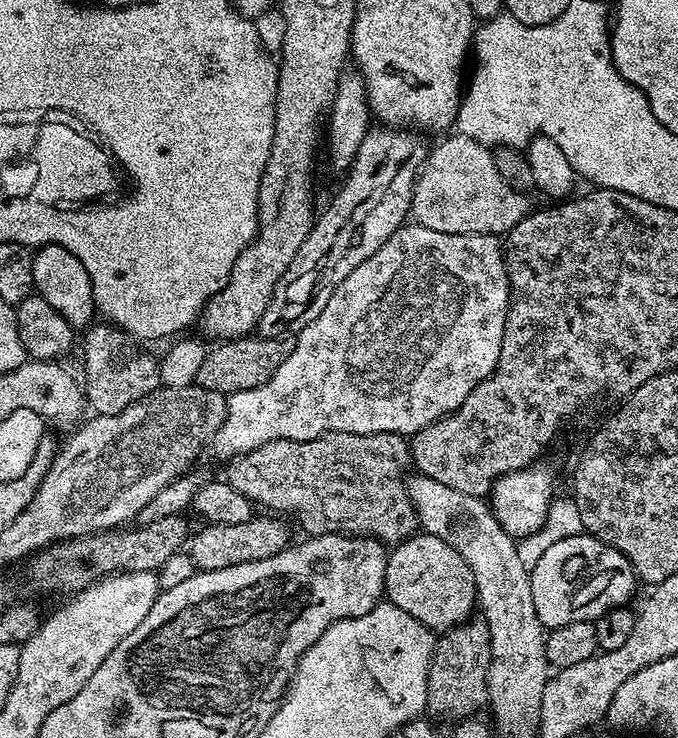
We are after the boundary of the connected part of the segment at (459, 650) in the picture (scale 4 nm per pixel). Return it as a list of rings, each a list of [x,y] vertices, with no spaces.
[[[469,618],[443,633],[430,658],[426,682],[427,715],[440,722],[459,722],[475,717],[479,713],[476,711],[488,704],[487,671],[490,664],[490,631],[484,619]]]

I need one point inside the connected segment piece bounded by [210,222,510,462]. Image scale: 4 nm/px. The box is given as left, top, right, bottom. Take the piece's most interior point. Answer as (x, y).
(407, 335)

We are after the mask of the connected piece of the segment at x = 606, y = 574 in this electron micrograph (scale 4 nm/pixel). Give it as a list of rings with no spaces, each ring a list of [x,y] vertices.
[[[581,534],[562,538],[562,542],[554,542],[536,564],[531,565],[533,584],[534,609],[538,614],[538,621],[545,629],[551,630],[558,626],[566,626],[570,622],[590,620],[595,622],[604,612],[615,608],[623,608],[629,603],[628,599],[636,592],[638,577],[634,566],[614,546],[604,544],[598,538]]]

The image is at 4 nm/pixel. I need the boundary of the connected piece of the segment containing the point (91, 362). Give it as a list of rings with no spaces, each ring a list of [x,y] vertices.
[[[96,322],[83,329],[82,344],[84,340],[84,380],[82,376],[82,391],[86,397],[86,404],[98,416],[113,416],[122,414],[134,402],[146,398],[150,393],[161,387],[160,360],[152,357],[148,352],[132,352],[129,356],[120,353],[120,336],[111,323]]]

